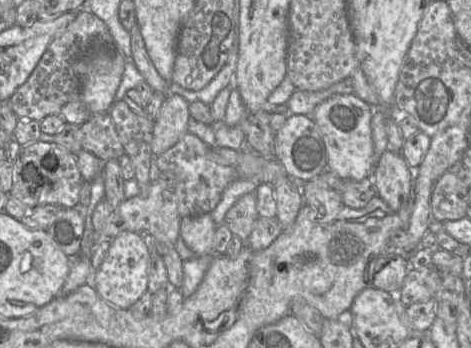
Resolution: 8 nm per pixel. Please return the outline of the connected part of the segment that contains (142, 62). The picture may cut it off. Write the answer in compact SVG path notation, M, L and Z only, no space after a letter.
M138 25L131 29L129 34L131 39L131 59L137 70L144 77L145 82L155 91L168 95L168 89L172 82L165 81L154 67L146 50Z

